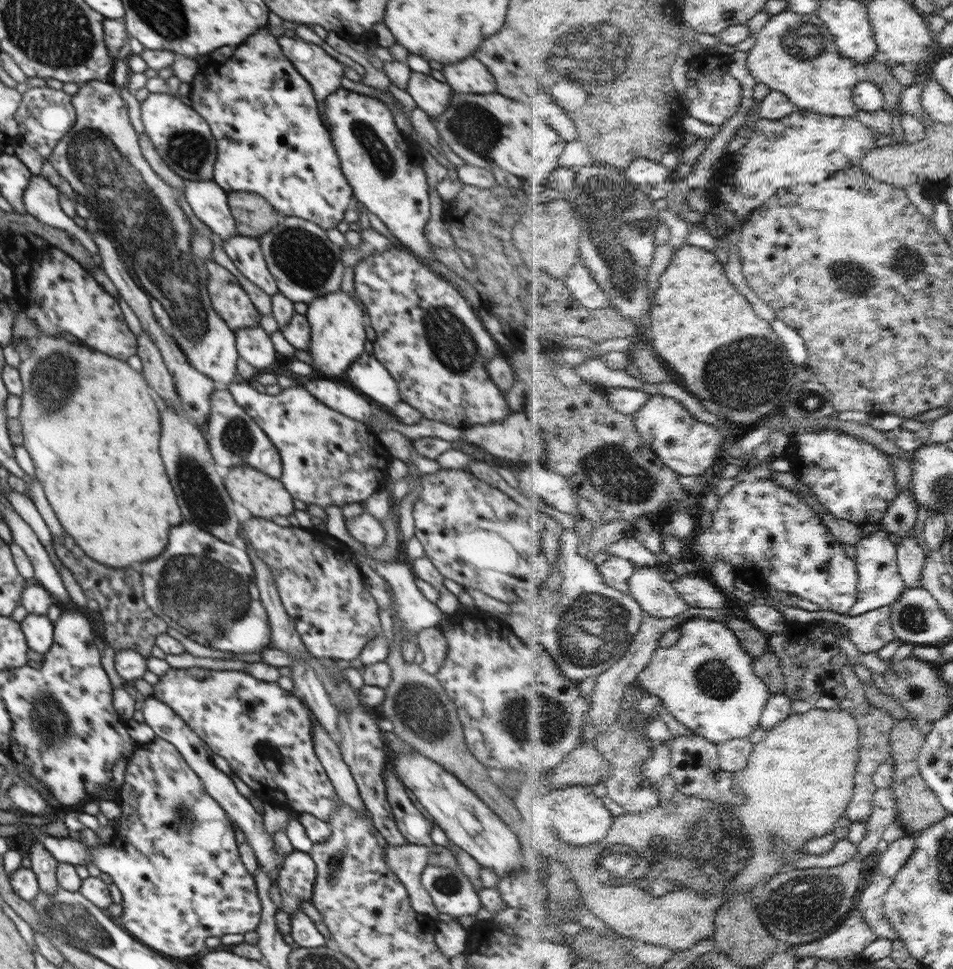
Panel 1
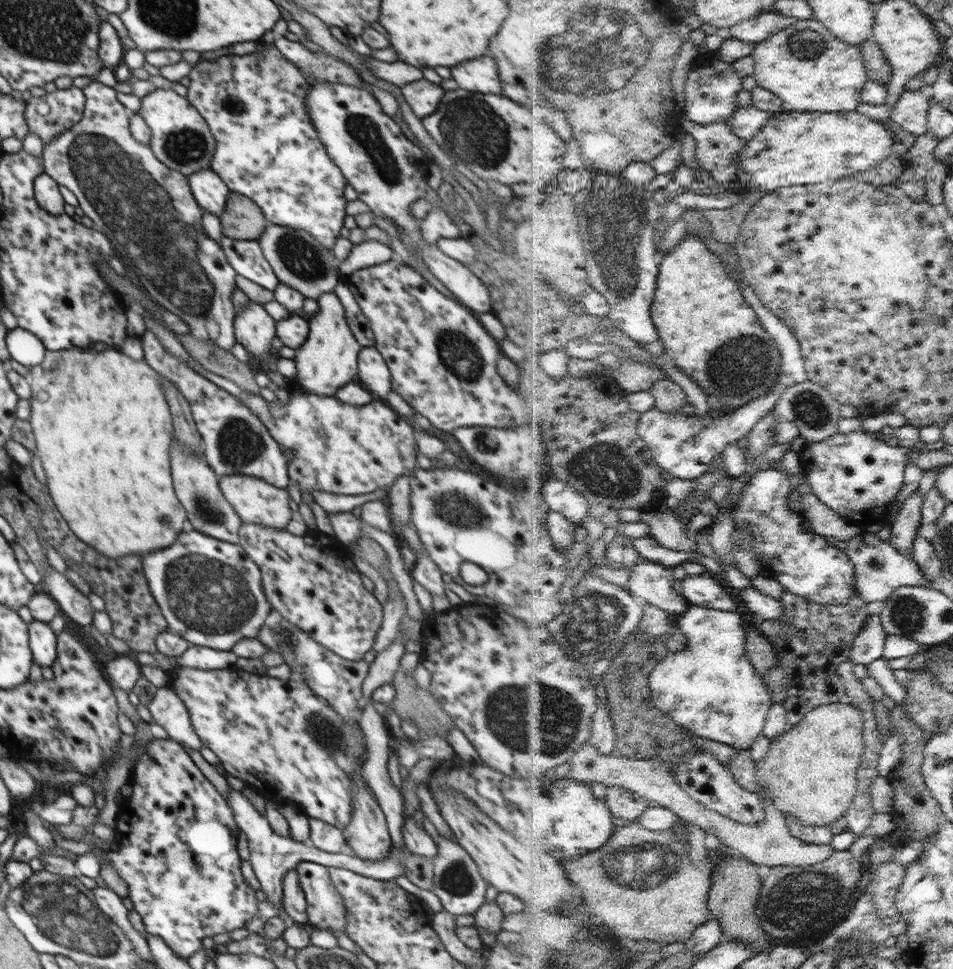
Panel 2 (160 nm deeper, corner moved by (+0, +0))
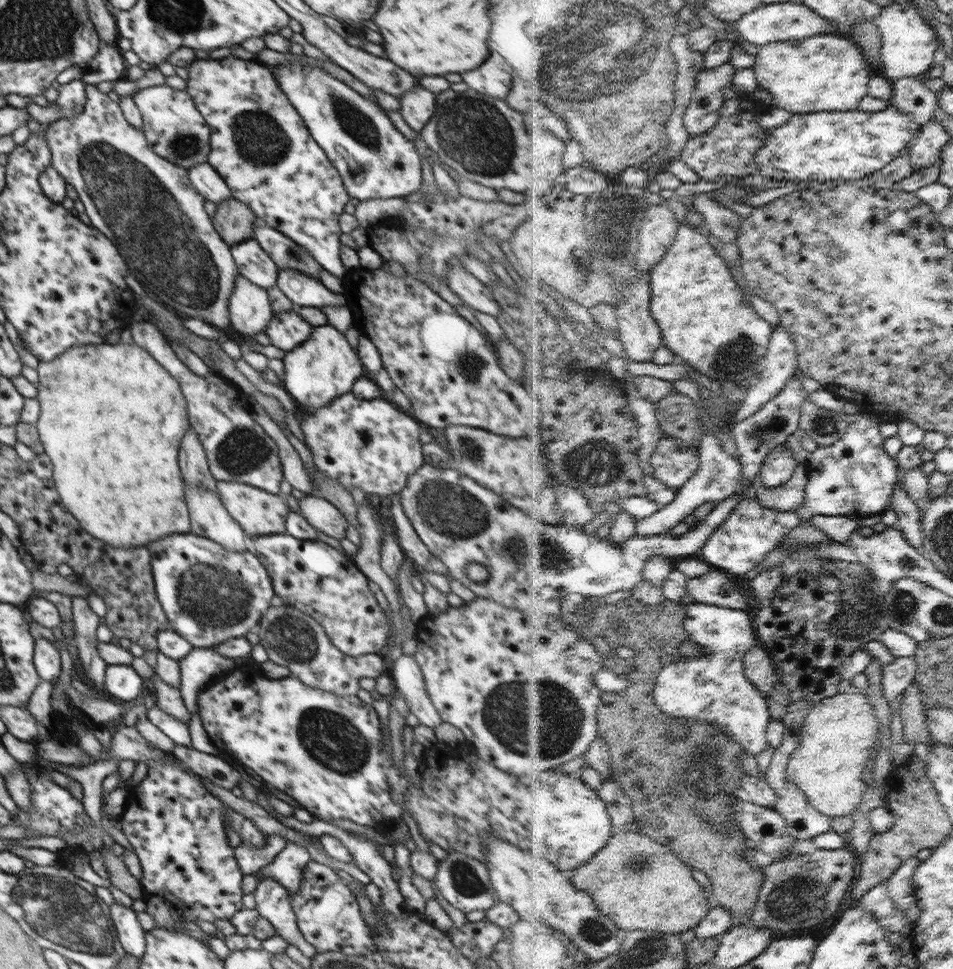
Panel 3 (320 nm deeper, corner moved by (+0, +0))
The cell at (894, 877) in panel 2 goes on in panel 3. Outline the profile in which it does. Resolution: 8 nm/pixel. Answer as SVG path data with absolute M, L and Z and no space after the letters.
M917 856L906 860L895 876L887 882L890 894L895 898L896 906L904 912L906 920L914 925L922 917L922 910L918 906L919 898L915 889L912 888L912 883L922 862L924 861Z

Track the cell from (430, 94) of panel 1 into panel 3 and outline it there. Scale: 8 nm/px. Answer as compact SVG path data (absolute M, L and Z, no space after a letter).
M414 88L403 94L399 99L401 107L399 113L415 131L421 131L430 120L436 108L436 94L424 88Z

